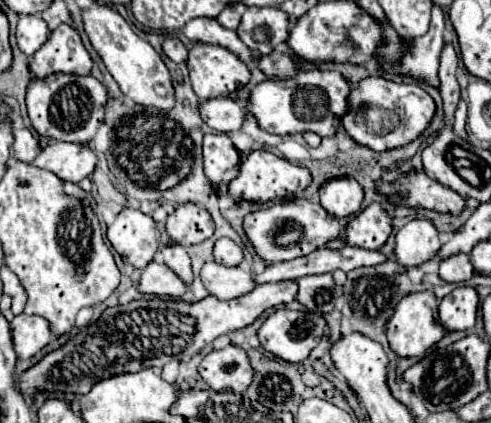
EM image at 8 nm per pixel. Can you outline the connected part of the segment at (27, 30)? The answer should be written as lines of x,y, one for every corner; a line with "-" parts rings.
19,16
17,44
27,56
33,56
49,40
49,34
47,22
41,16

